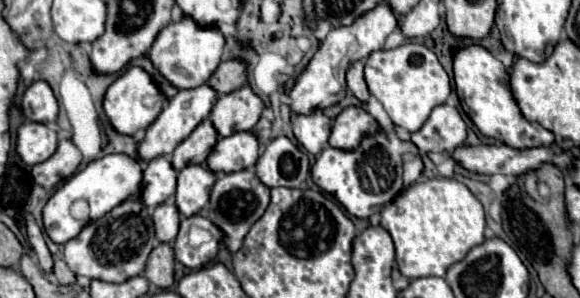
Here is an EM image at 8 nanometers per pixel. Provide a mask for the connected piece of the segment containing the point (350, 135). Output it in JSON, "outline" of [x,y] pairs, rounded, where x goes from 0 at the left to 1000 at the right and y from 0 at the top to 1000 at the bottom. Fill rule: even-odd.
{"outline":[[[598,359],[574,406],[567,487],[591,507],[609,507],[633,453],[647,453],[647,440],[653,440],[653,419],[629,366]]]}

